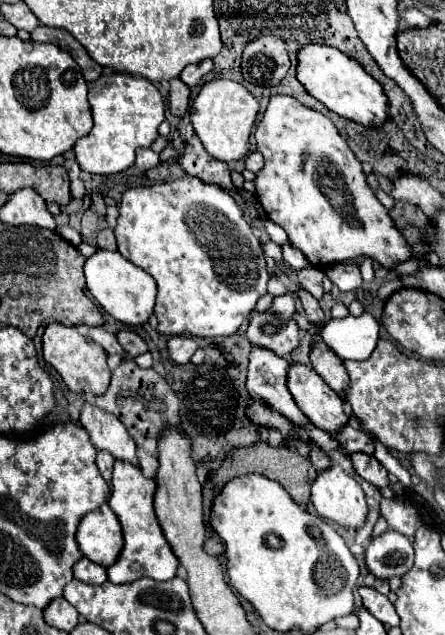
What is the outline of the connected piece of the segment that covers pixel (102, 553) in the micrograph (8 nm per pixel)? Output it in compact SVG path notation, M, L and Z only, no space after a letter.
M106 503L82 517L76 531L76 543L82 555L94 563L110 567L116 561L124 545L122 527Z

